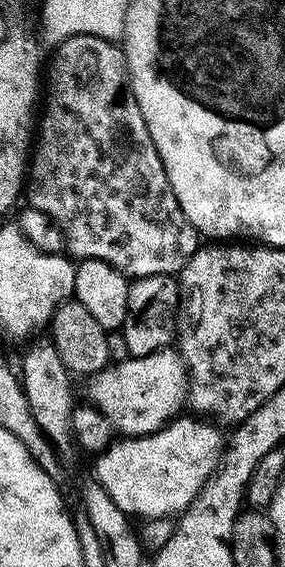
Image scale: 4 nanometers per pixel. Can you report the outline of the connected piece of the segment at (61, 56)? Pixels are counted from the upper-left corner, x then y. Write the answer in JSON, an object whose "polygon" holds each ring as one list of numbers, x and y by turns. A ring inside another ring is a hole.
{"polygon":[[76,35,67,41,56,44,54,51,57,52,54,53,53,60,50,63,48,60,47,74,43,79,43,102,39,107,39,122,35,127,35,146,32,148,31,162,27,167,28,206,39,209,39,213,47,213,55,221,55,225,59,225,59,229,65,238,65,251,74,260,98,259,99,261,107,261,107,265,119,269,130,280,151,277,152,275,176,276,197,251,199,232,191,225,191,221,187,221,187,217,171,189,167,169,163,169,163,161,155,149,155,141,151,141,147,121,143,121,143,113,139,109,139,105,133,96,133,89,129,85,129,66,125,60,124,50,111,39,95,37,94,35]]}

